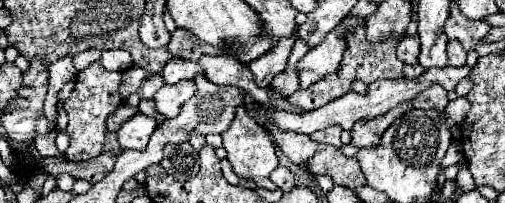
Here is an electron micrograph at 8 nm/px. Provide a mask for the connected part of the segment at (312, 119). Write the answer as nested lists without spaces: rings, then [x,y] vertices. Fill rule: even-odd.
[[[462,65],[462,67],[444,67],[444,69],[426,69],[424,75],[420,75],[418,79],[384,79],[384,81],[374,81],[368,85],[366,93],[360,95],[360,93],[354,93],[350,91],[348,95],[340,97],[340,99],[334,99],[330,103],[326,103],[324,107],[320,109],[314,109],[314,111],[306,111],[302,115],[294,115],[294,113],[288,113],[288,111],[280,111],[280,109],[266,109],[268,117],[274,117],[274,123],[284,129],[284,131],[296,131],[296,133],[314,133],[314,131],[320,131],[324,127],[330,127],[330,125],[340,125],[342,129],[350,131],[354,127],[356,121],[368,121],[368,119],[374,119],[378,115],[384,115],[386,111],[390,111],[392,107],[396,107],[398,103],[402,101],[410,101],[414,99],[416,95],[420,95],[422,91],[426,91],[430,85],[438,83],[442,85],[446,91],[452,91],[456,89],[456,85],[468,77],[472,73],[472,67],[470,65]]]

